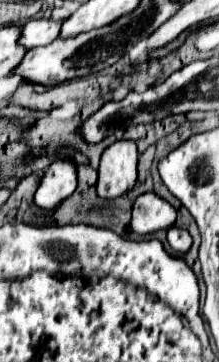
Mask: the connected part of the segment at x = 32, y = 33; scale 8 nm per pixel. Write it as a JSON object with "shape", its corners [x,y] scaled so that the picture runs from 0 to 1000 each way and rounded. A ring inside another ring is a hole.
{"shape":[[[142,52],[142,58],[123,58],[123,69],[105,69],[87,124],[114,130],[114,141],[187,130],[187,124],[224,124],[233,113],[260,108],[269,75],[279,75],[279,58]]]}

